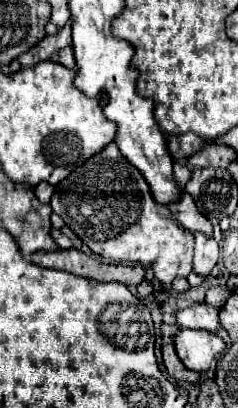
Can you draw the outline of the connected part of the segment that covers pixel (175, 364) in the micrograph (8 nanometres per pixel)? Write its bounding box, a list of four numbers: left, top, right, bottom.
[163,325,201,385]

